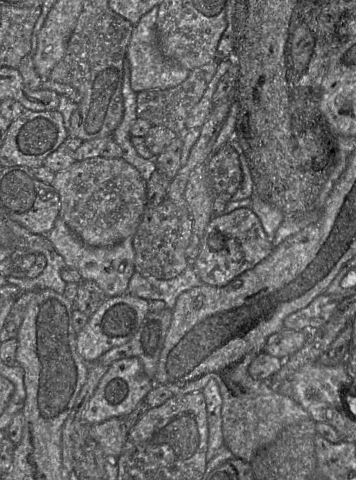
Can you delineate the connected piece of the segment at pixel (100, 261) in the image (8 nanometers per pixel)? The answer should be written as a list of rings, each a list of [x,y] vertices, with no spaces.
[[[60,217],[46,235],[56,252],[63,257],[66,267],[77,270],[82,279],[95,282],[108,297],[127,294],[130,278],[135,273],[133,236],[128,236],[111,247],[90,247],[85,245]]]

